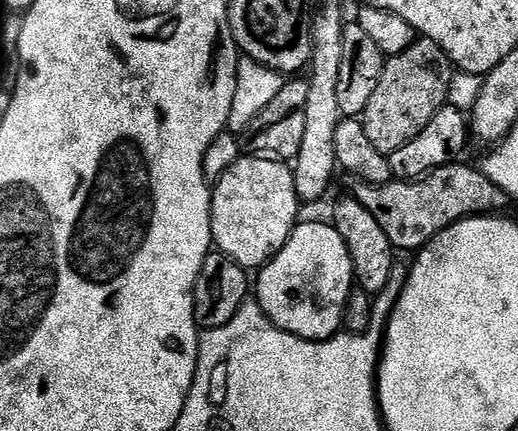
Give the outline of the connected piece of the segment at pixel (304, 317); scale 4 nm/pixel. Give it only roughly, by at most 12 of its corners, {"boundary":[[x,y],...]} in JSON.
{"boundary":[[301,221],[254,298],[279,330],[341,333],[354,290],[335,225]]}

